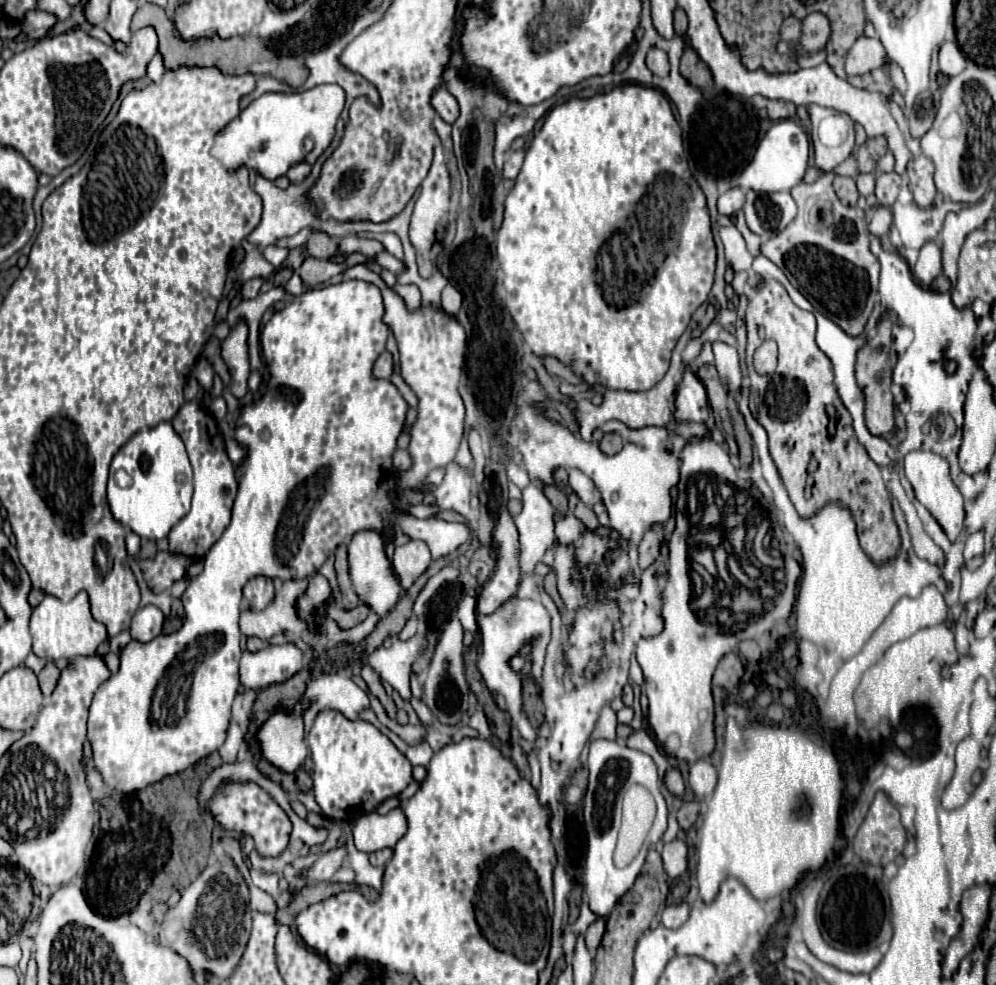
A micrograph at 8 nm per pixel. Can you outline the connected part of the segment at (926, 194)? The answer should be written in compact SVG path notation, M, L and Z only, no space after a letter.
M919 155L907 165L907 175L909 175L909 189L915 197L915 203L919 207L929 207L935 199L935 183L933 183L933 163L925 157Z

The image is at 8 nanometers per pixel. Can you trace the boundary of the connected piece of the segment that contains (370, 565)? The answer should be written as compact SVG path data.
M359 531L359 535L355 535L353 541L349 543L349 575L353 581L355 593L359 597L359 603L367 605L379 617L387 615L397 605L401 597L401 585L389 557L385 555L383 539L375 535L375 531Z

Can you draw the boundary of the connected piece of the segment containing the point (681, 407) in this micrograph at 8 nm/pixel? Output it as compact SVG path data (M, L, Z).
M685 371L677 395L675 395L675 413L677 423L689 423L689 421L707 421L709 417L709 403L707 393L701 383L701 379L693 371Z

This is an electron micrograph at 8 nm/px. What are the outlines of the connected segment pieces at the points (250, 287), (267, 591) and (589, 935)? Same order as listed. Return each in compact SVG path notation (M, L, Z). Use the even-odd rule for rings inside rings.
M257 277L257 279L249 279L247 283L243 283L243 289L241 289L243 299L253 299L253 297L257 297L261 285L263 285L263 279L261 279L261 277Z
M253 577L243 587L243 597L253 609L265 609L273 601L273 581L267 577Z
M599 917L585 933L585 941L587 941L587 947L589 949L597 949L599 943L601 943L601 935L605 933L605 919Z

